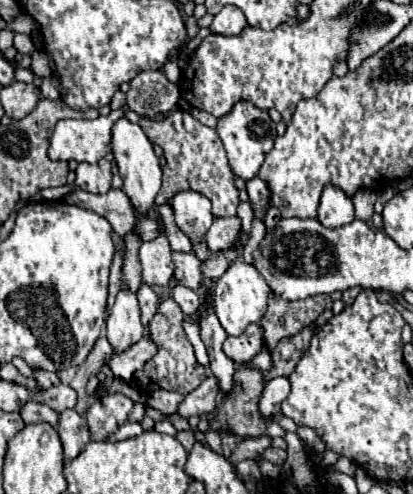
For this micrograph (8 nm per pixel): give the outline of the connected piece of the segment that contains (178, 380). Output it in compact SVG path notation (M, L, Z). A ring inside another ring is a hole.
M166 298L160 302L154 318L148 324L148 336L156 344L156 354L144 364L142 370L134 374L136 382L144 392L154 392L158 388L164 390L180 390L182 394L190 394L196 390L202 380L206 380L206 370L196 362L194 348L186 338L186 332L182 328L182 322L186 320L186 314L178 308L178 304L172 298Z

